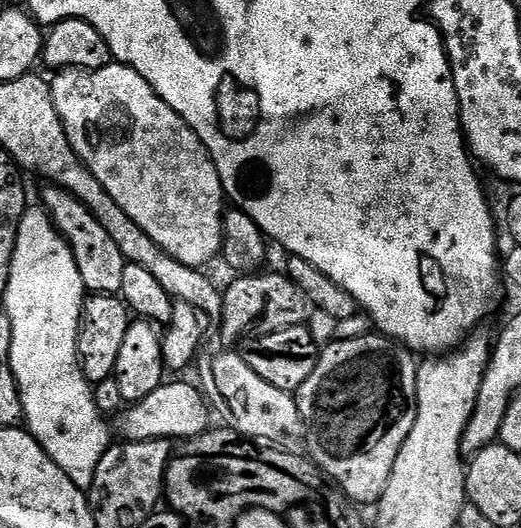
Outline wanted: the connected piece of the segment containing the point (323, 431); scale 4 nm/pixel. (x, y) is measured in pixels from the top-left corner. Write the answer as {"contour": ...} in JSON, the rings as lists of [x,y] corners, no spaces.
{"contour":[[[375,336],[348,337],[333,345],[325,344],[320,351],[318,367],[314,367],[314,375],[310,375],[294,394],[308,436],[307,456],[321,473],[335,482],[349,502],[357,506],[375,506],[379,502],[386,491],[386,483],[390,483],[390,471],[394,471],[402,443],[406,443],[406,435],[410,435],[416,418],[418,361],[412,358],[415,357],[413,350],[391,337]]]}

